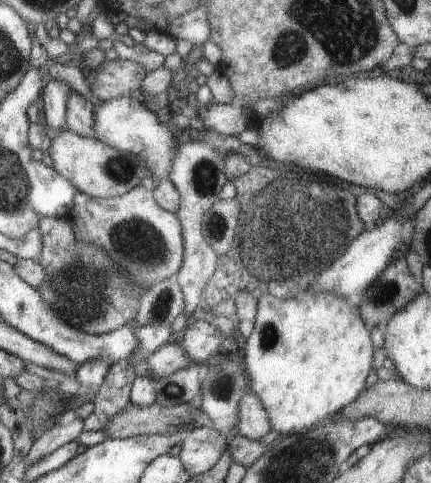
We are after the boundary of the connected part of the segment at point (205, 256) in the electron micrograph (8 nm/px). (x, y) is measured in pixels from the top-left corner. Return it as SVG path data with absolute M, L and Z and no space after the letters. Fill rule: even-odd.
M178 134L177 149L171 159L168 180L179 194L179 203L175 217L181 227L181 241L183 251L179 269L175 273L177 285L183 293L183 309L181 313L189 317L191 313L198 312L199 301L202 298L202 289L215 271L218 255L207 245L201 231L202 215L218 200L217 195L227 181L223 173L223 161L228 152L232 151L233 144L229 139L223 139L225 148L220 154L206 143L191 141L187 136Z

